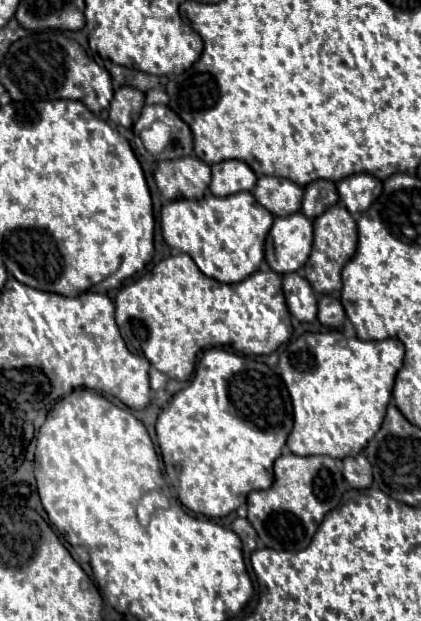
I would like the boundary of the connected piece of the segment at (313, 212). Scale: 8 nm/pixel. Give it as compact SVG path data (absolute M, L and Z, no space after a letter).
M314 180L314 182L306 184L306 188L304 188L302 214L306 214L306 218L314 220L326 208L330 208L330 206L334 206L338 202L340 202L340 198L338 198L334 182L330 182L330 180Z

